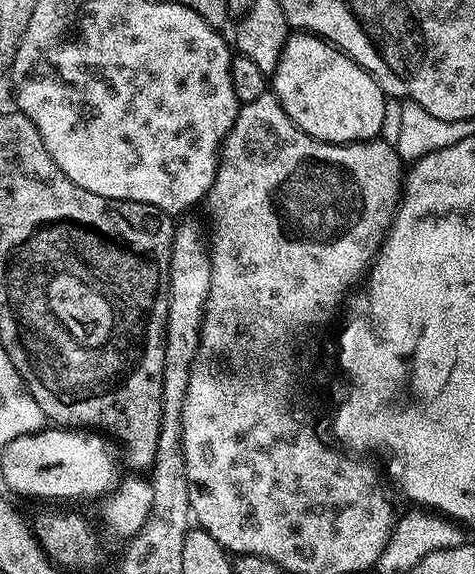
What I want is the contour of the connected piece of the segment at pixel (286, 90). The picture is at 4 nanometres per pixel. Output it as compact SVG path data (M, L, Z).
M308 32L290 33L285 41L283 52L279 56L279 64L271 75L272 93L281 101L281 106L291 116L291 120L303 132L324 142L367 142L378 137L377 134L385 126L385 102L387 95L377 81L355 60L338 50L332 42Z

